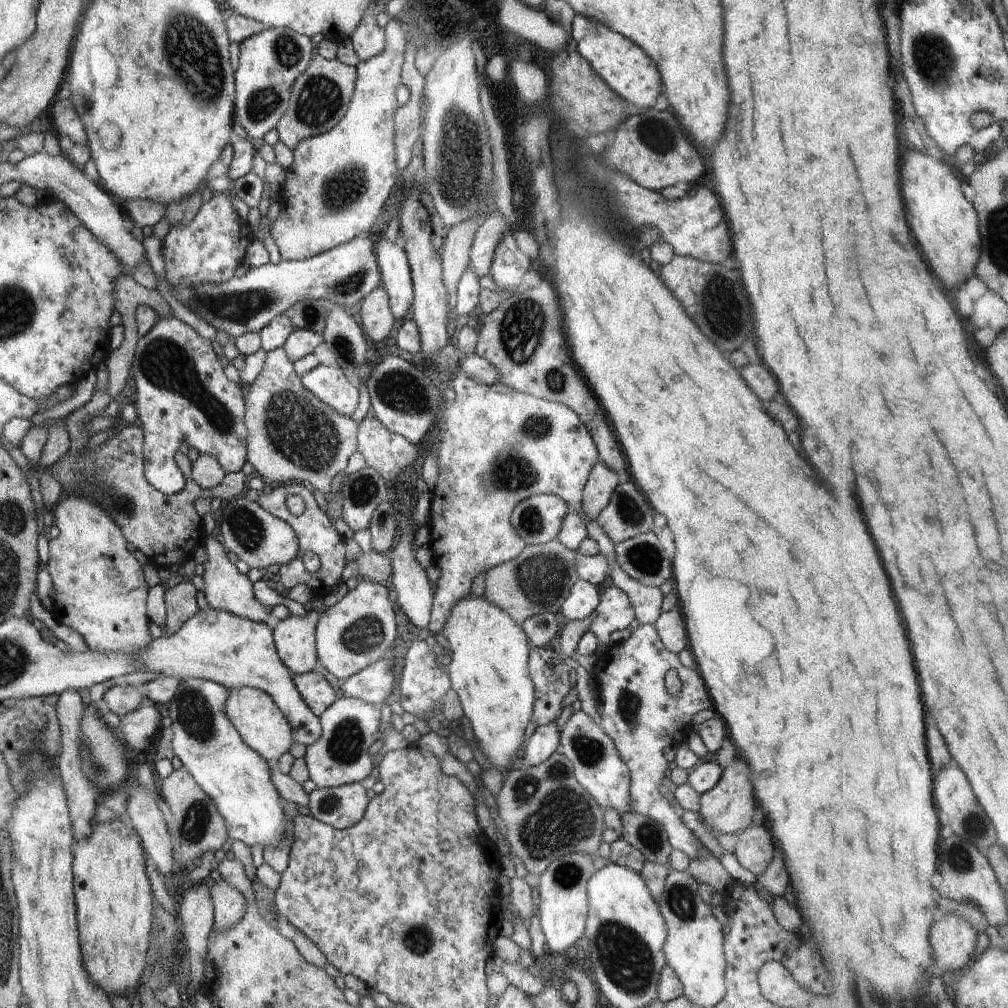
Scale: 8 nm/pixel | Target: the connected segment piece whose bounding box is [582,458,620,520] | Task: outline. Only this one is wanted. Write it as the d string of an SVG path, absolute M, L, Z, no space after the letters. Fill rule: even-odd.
M600 458L594 462L590 476L583 489L582 506L590 520L597 520L600 510L608 504L612 490L620 484L618 474L610 470Z

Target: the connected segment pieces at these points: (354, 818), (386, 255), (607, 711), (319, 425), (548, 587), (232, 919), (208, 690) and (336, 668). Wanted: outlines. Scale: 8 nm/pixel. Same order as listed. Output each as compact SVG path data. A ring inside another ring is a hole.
M361 783L315 789L309 795L310 815L334 829L355 826L364 817L368 796Z
M386 234L376 239L374 252L381 276L381 286L389 297L390 309L396 321L410 315L410 306L414 299L411 269L404 248Z
M639 624L628 640L612 644L604 656L598 660L595 665L594 678L597 685L598 706L602 708L600 729L614 742L616 751L630 772L629 790L630 804L632 804L630 810L632 813L648 816L654 822L662 824L672 848L687 854L690 860L698 857L701 846L694 834L676 815L668 800L664 798L661 782L669 770L668 760L664 757L664 748L683 744L691 730L692 716L699 715L700 712L708 711L710 708L714 709L714 704L710 700L708 690L706 690L699 672L681 664L678 656L666 649L652 624ZM672 669L676 669L678 677L682 681L682 691L680 697L677 698L671 696L666 690L665 676Z
M283 347L268 351L262 372L244 396L246 462L266 484L309 482L322 494L331 494L329 506L340 500L331 492L332 480L345 472L348 460L358 451L359 424L332 410L301 384Z
M552 540L546 544L531 545L520 552L520 556L498 564L486 572L483 597L504 610L514 622L522 625L528 618L541 613L556 613L561 610L562 602L576 584L578 574L574 566L576 551L564 548L560 542Z
M221 879L212 886L210 894L214 908L214 930L222 932L228 926L238 924L244 917L247 902L234 886L230 886Z
M205 679L181 681L168 710L168 717L172 720L170 728L175 733L172 738L172 752L182 762L184 770L194 778L198 788L218 808L220 816L224 818L224 828L230 840L242 841L250 848L262 845L263 850L268 846L280 846L286 838L287 815L283 811L284 800L278 795L276 786L272 784L266 760L242 741L236 728L228 720L226 698L228 689L216 682Z
M361 579L359 583L342 600L320 614L314 630L318 660L338 680L348 680L368 664L374 664L390 651L397 639L396 608L388 598L389 586L368 579Z

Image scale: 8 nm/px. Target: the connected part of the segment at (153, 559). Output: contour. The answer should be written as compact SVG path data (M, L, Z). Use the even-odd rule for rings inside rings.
M100 362L96 368L97 385L92 400L76 410L67 421L68 452L58 456L54 464L47 467L47 471L60 482L64 496L82 496L98 504L108 518L120 528L127 543L133 544L136 550L148 557L149 563L158 569L170 568L174 564L192 560L191 553L194 546L201 544L204 531L202 517L194 507L194 500L199 498L218 498L224 503L241 496L247 489L246 476L242 472L226 473L219 486L209 490L202 489L191 478L191 461L185 454L177 455L177 466L182 472L185 486L174 495L164 495L153 488L146 480L143 472L143 431L139 425L127 427L123 433L102 442L98 448L90 448L92 436L86 432L84 424L88 416L100 416L107 405L114 400L110 398L107 386L109 372L106 364Z

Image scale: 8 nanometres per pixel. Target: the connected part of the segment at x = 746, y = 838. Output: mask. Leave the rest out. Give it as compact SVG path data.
M752 824L736 834L734 853L738 864L754 876L762 876L775 856L776 843L769 829Z

